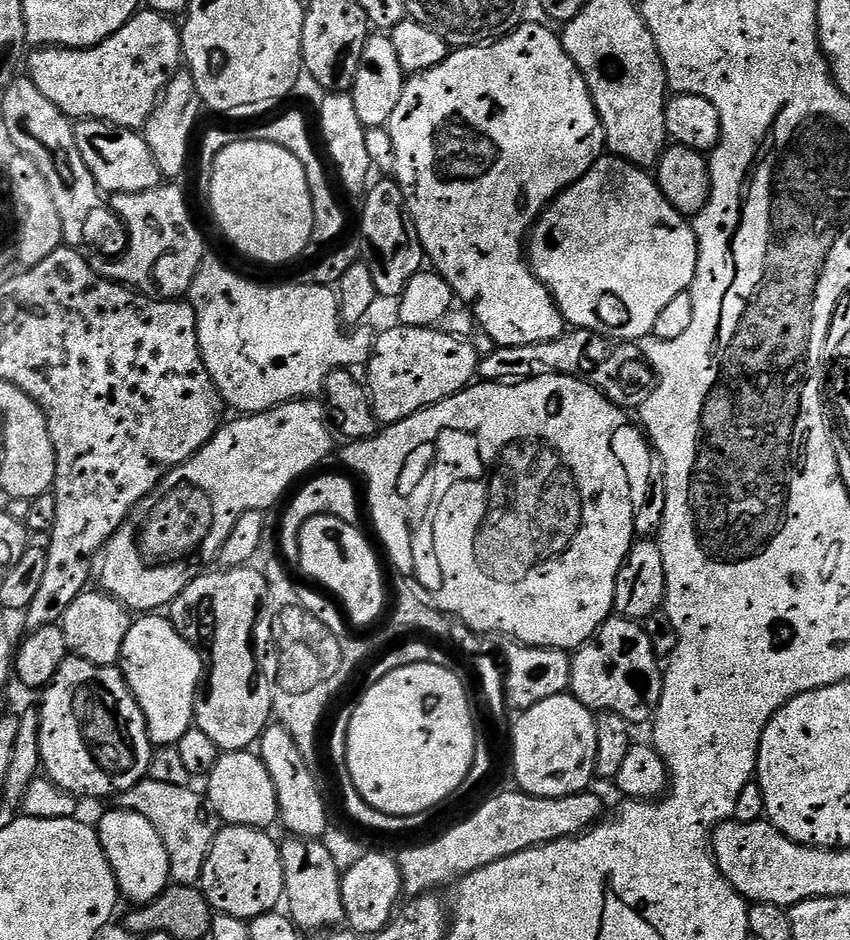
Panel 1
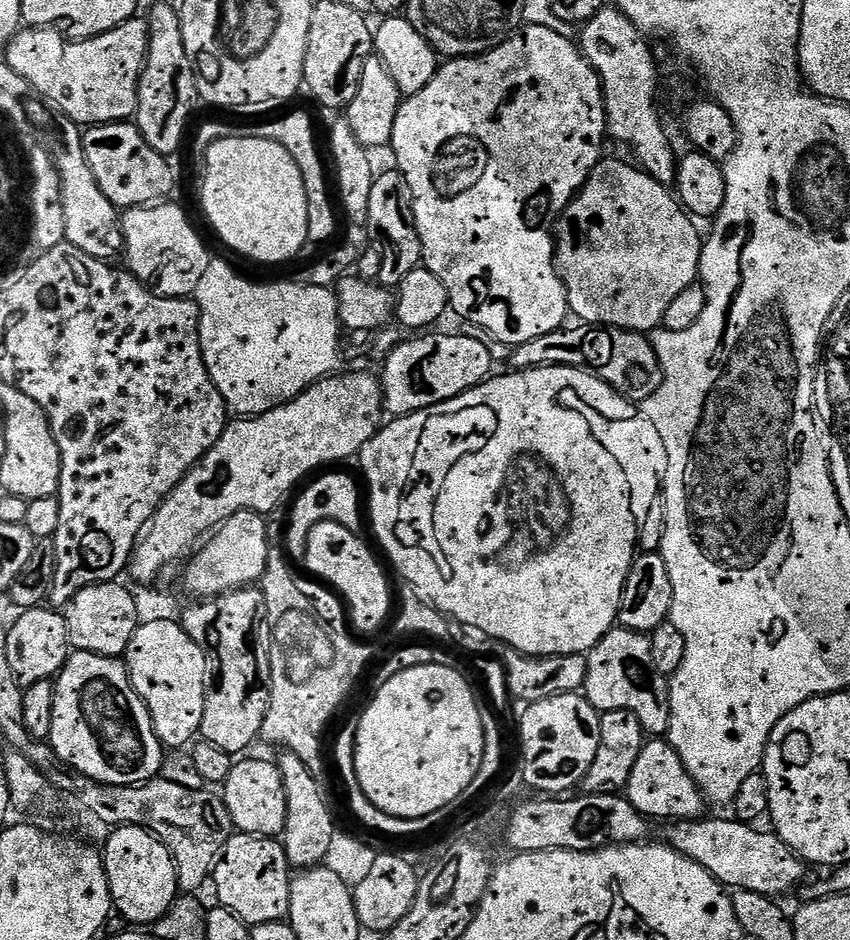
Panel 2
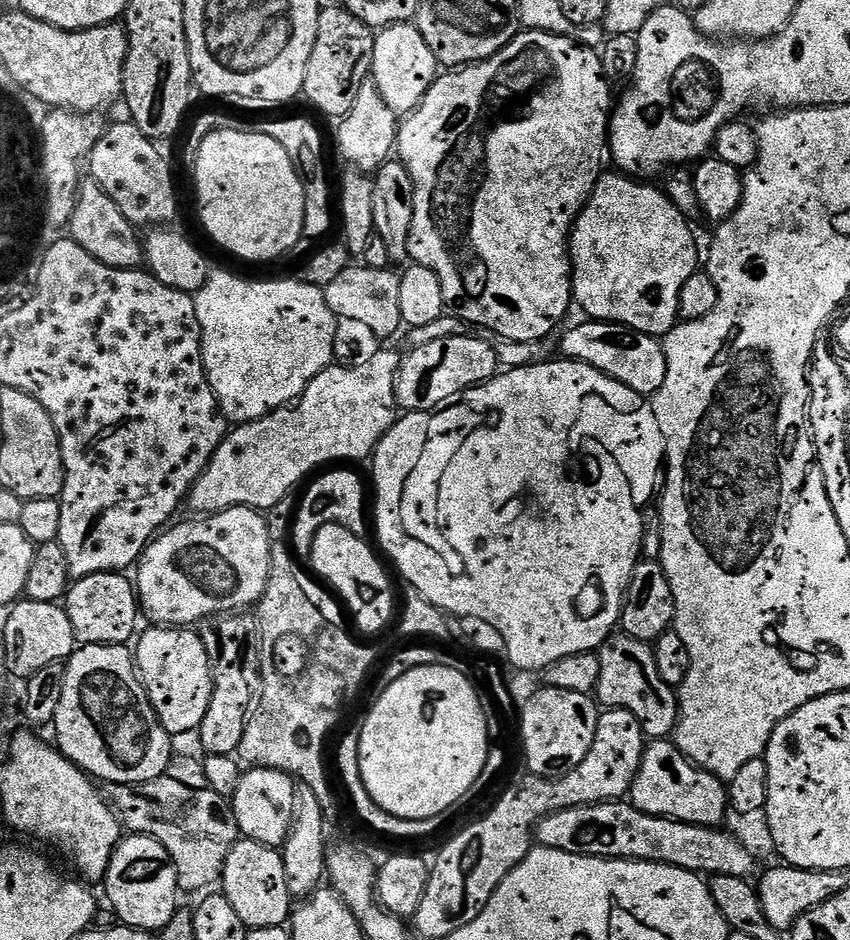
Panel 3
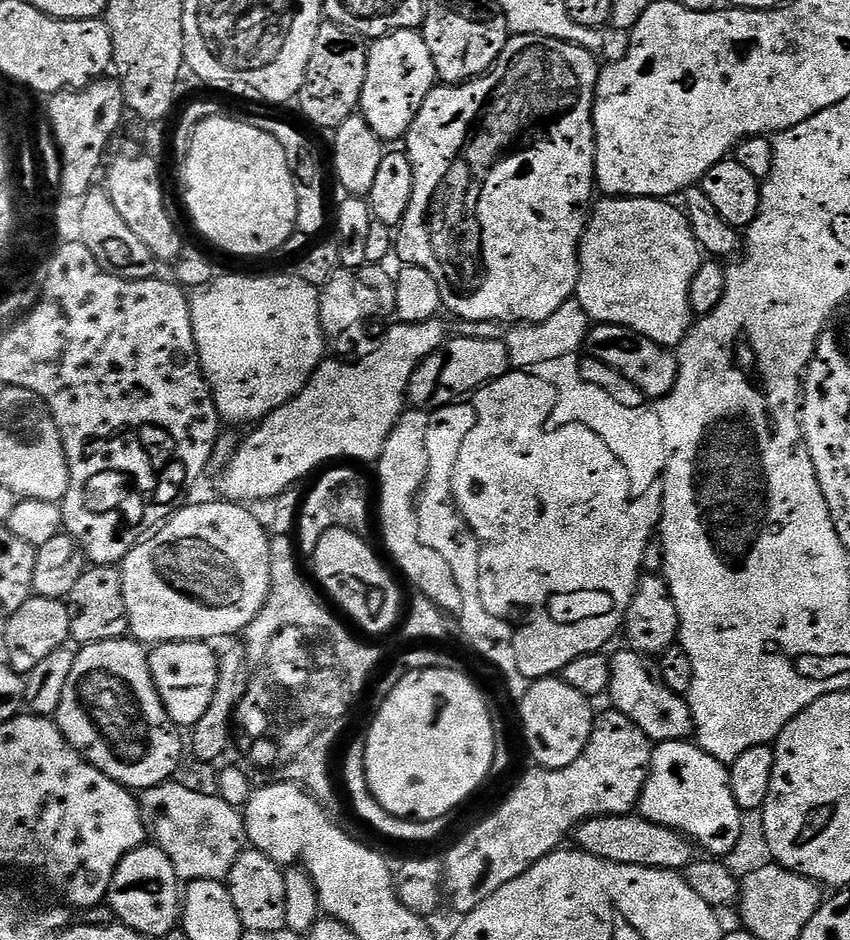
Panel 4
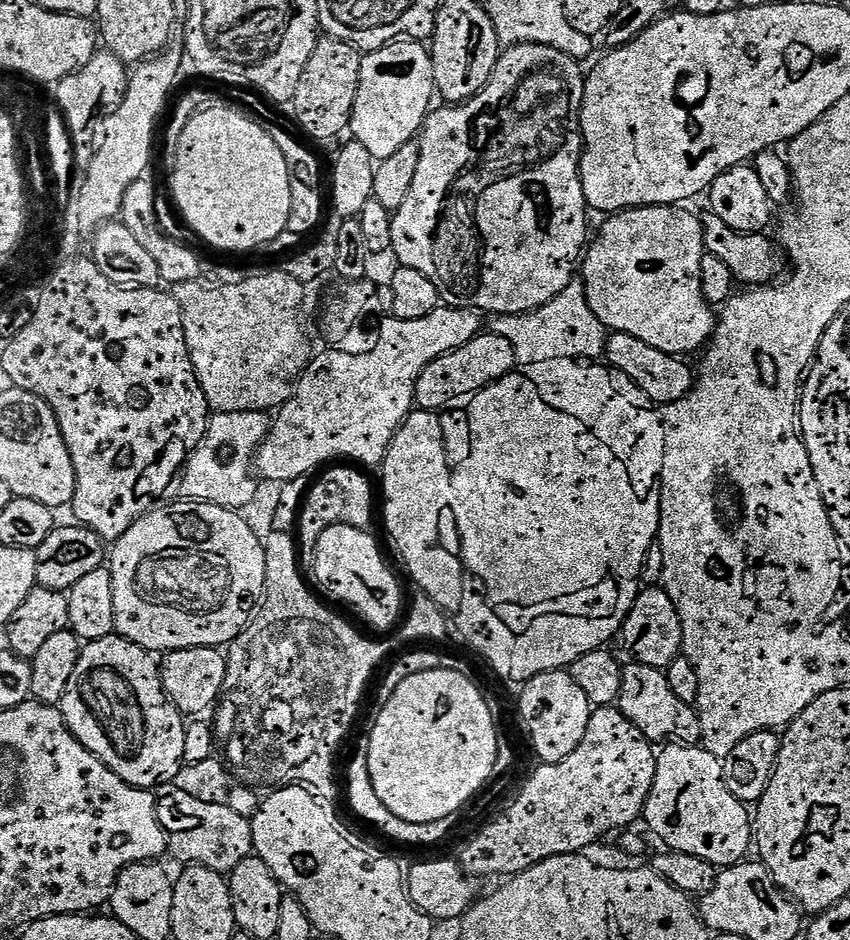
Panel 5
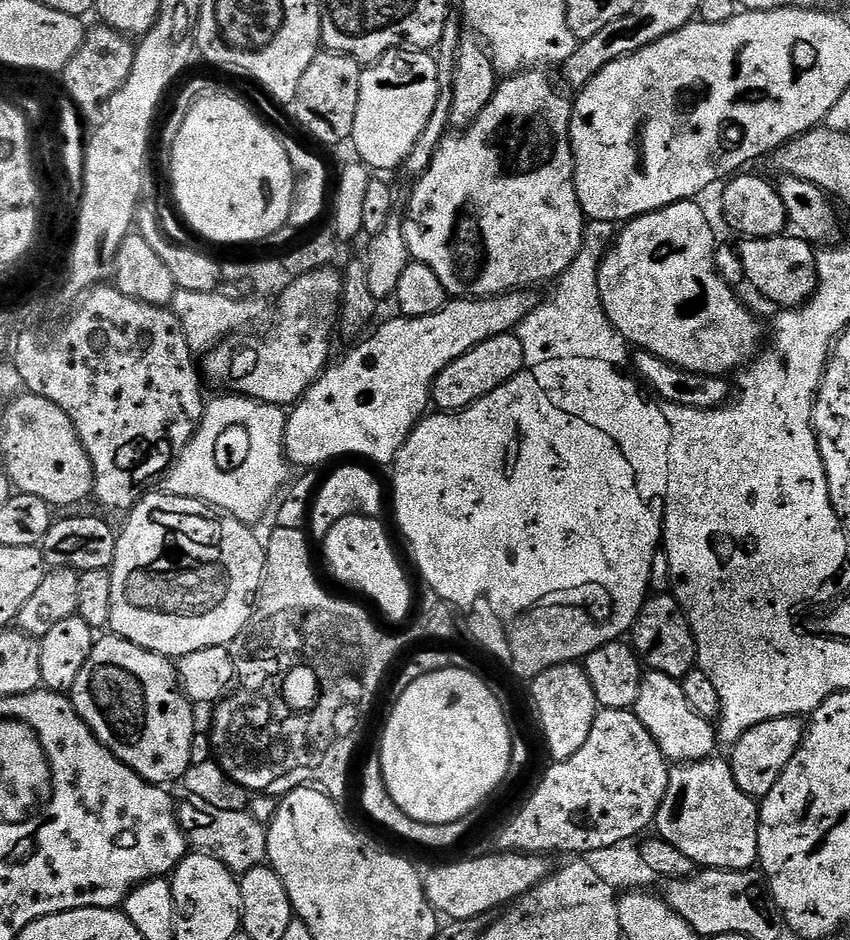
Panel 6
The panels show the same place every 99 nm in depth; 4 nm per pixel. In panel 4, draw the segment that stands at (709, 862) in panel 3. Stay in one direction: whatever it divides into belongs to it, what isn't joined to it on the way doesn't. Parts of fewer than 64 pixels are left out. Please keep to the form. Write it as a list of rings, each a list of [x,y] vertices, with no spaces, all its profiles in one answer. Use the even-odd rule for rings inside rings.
[[[639,814],[626,816],[595,816],[589,820],[583,820],[576,825],[574,833],[575,847],[581,852],[590,854],[594,858],[602,858],[606,862],[625,864],[626,866],[642,866],[643,868],[667,868],[669,870],[683,870],[692,863],[694,859],[694,845],[688,837],[672,828],[661,824],[655,824]]]

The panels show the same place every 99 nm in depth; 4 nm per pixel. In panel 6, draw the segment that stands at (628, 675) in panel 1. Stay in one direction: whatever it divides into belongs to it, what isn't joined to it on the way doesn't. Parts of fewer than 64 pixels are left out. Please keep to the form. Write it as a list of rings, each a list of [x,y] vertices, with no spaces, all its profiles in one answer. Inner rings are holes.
[[[645,671],[640,678],[638,686],[638,698],[634,705],[634,711],[638,722],[650,730],[650,738],[662,750],[662,754],[670,762],[676,764],[693,764],[699,760],[710,760],[717,755],[718,732],[713,721],[702,718],[686,702],[683,683],[670,678],[661,672]]]

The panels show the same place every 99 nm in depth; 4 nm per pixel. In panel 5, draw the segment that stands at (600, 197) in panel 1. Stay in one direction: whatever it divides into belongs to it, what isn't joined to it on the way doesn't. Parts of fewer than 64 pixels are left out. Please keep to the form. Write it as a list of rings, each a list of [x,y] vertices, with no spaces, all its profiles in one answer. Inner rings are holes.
[[[684,206],[629,208],[626,212],[617,212],[609,215],[607,219],[605,219],[608,221],[601,226],[600,233],[598,233],[597,236],[595,233],[594,239],[589,243],[586,249],[586,255],[582,260],[582,283],[587,292],[590,308],[594,310],[594,314],[598,314],[598,318],[604,324],[605,328],[612,332],[634,334],[634,338],[642,338],[642,342],[647,342],[650,346],[654,346],[666,354],[681,358],[687,357],[689,355],[687,352],[696,352],[700,347],[703,349],[705,345],[713,339],[718,325],[717,313],[714,311],[713,305],[705,298],[704,287],[702,286],[702,262],[706,255],[706,249],[704,247],[704,226],[699,215],[696,217],[694,213],[687,212],[686,209],[687,207]]]

